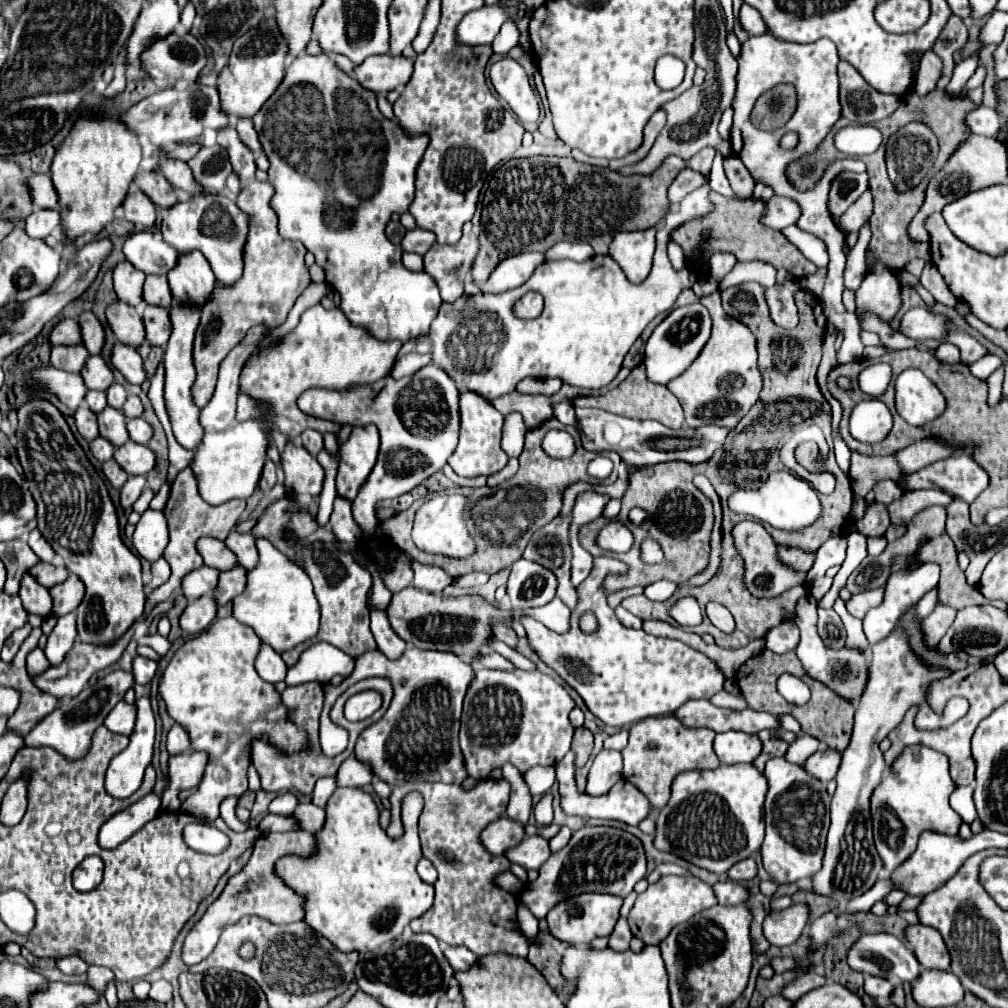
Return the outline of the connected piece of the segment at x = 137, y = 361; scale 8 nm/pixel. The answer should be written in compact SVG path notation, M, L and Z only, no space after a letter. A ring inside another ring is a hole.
M115 342L113 348L111 348L111 366L115 370L119 370L125 376L125 380L131 382L131 384L141 384L145 380L143 360L135 352L133 346Z

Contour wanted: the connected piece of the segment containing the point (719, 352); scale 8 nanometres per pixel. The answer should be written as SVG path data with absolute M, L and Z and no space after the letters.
M715 290L711 296L703 296L691 302L701 302L713 320L711 338L699 352L699 358L679 376L673 378L667 388L677 396L685 410L685 422L691 428L699 426L725 426L733 428L757 402L761 390L761 374L757 370L757 350L755 350L755 336L743 326L739 320L725 314L721 308L721 294Z

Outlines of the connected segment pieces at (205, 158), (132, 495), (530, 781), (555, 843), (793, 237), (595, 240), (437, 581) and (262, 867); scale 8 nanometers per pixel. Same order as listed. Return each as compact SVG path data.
M221 146L201 148L195 158L187 162L195 174L195 182L205 190L225 190L225 180L231 174L229 156Z
M129 476L129 480L125 482L125 486L121 488L121 506L129 508L141 494L141 490L147 486L145 476Z
M533 766L533 770L527 770L523 774L523 780L527 780L527 786L531 790L531 796L543 796L555 782L555 768L553 766Z
M561 826L559 832L557 832L557 836L553 836L551 840L549 840L549 846L551 846L551 852L555 852L555 850L559 850L559 848L563 848L567 842L569 842L569 838L571 838L571 830L567 826Z
M789 226L787 230L781 230L785 236L787 236L787 240L791 240L791 244L795 244L801 252L803 252L803 256L807 258L807 260L811 260L815 266L819 268L825 268L827 266L827 250L825 250L825 244L819 240L819 238L815 238L813 234L807 234L807 232L803 232L803 230L799 230L797 226Z
M533 156L501 164L489 180L483 200L481 250L471 266L473 282L485 282L497 262L507 256L527 250L545 252L561 240L585 240L597 254L605 254L617 230L643 230L665 218L669 210L667 188L683 166L681 158L667 156L653 174L623 176L557 156Z
M409 556L409 562L411 562L411 570L415 574L413 586L419 590L427 590L431 594L441 594L441 590L453 582L453 578L437 566L427 566L427 564L415 562L415 558L411 558L411 556Z
M283 832L283 834L259 836L259 840L255 842L251 860L243 866L241 872L237 872L233 878L229 878L221 896L207 908L203 918L193 926L193 930L185 938L183 962L187 966L193 966L193 964L199 964L201 960L205 960L213 952L223 928L229 924L235 924L243 916L259 916L259 918L263 918L267 922L275 922L275 924L289 924L289 922L301 920L303 918L301 916L303 898L299 898L293 890L289 890L273 874L273 866L285 854L309 856L309 854L313 854L313 850L315 850L315 836L311 832Z

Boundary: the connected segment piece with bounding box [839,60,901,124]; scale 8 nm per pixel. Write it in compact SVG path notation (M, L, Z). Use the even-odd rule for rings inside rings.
M843 60L839 62L839 94L843 116L853 124L871 124L873 120L887 118L901 104L895 96L877 94L877 90L873 90L861 74Z

